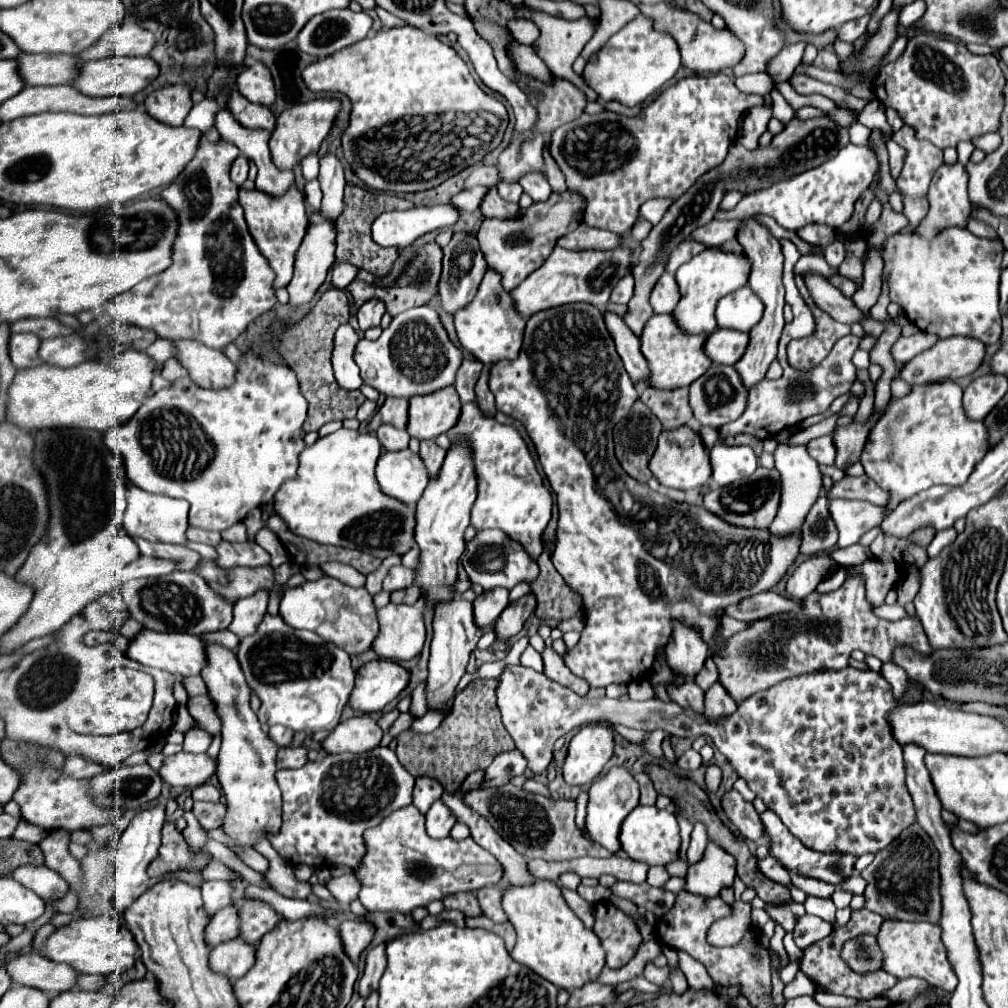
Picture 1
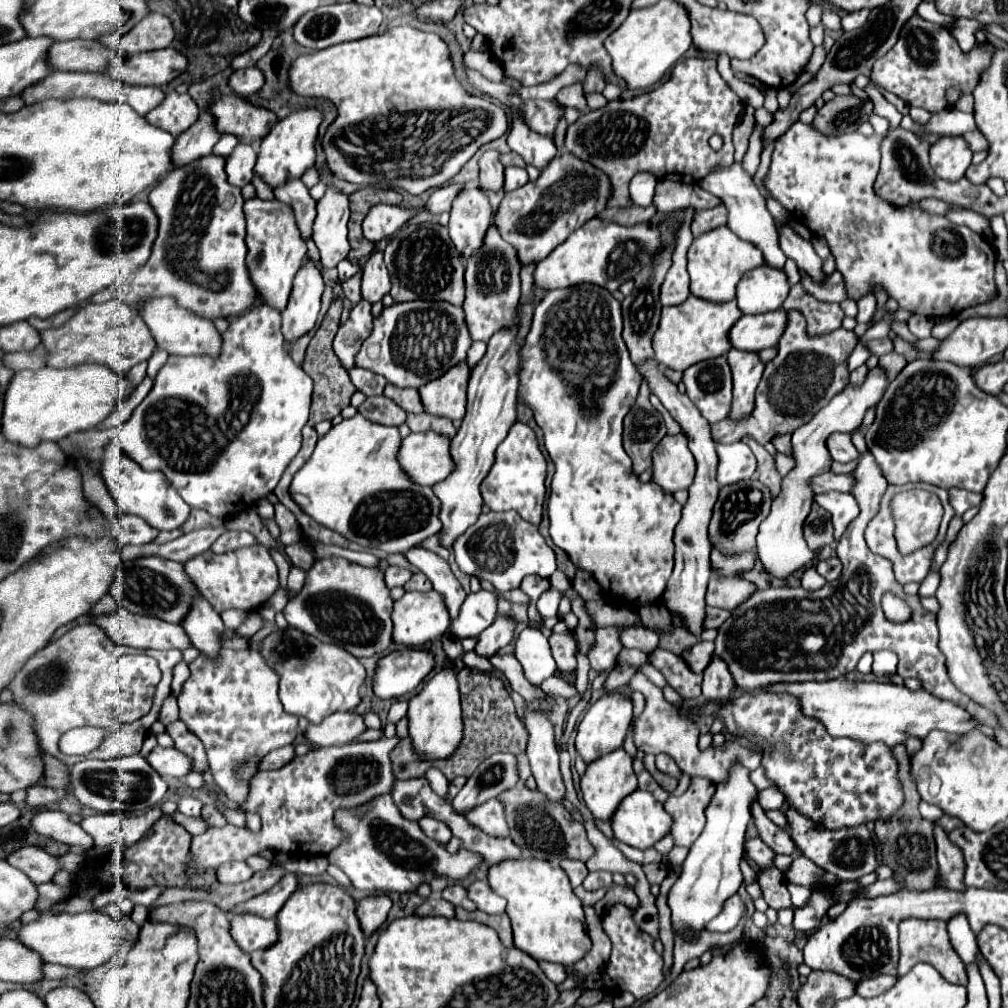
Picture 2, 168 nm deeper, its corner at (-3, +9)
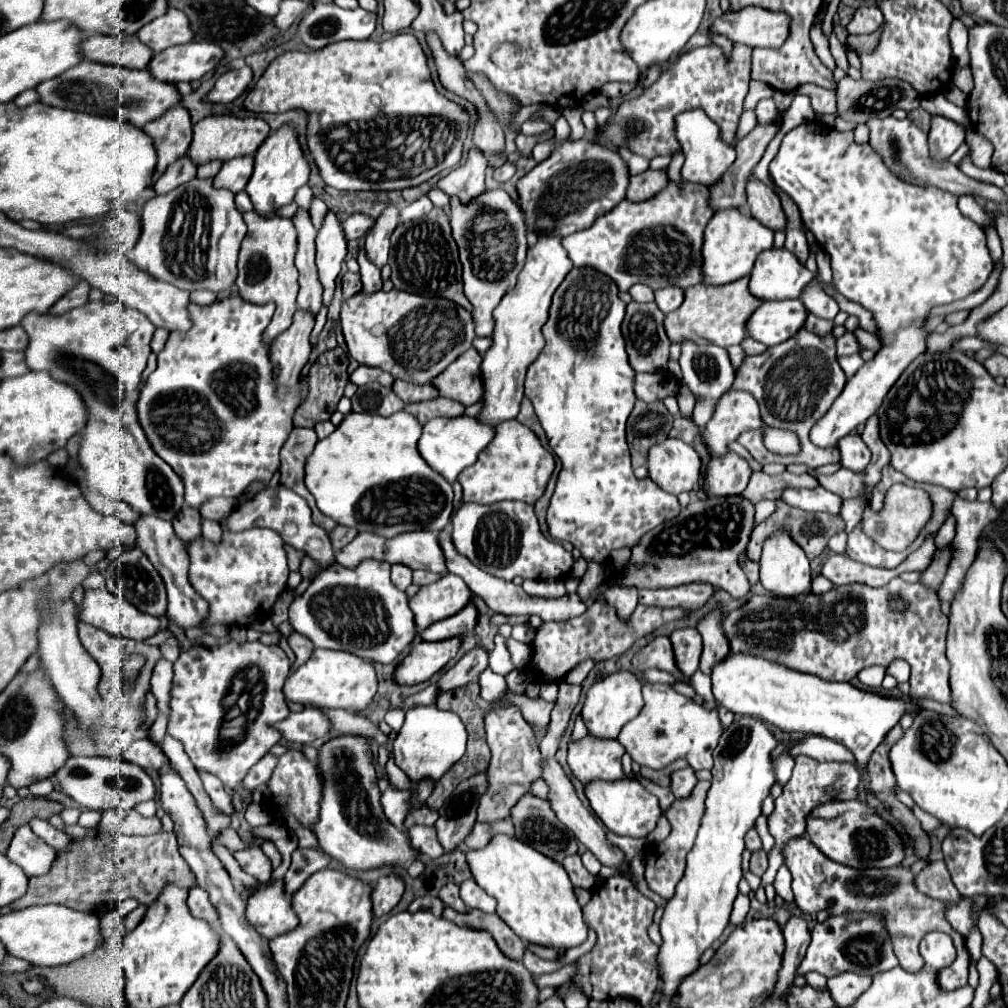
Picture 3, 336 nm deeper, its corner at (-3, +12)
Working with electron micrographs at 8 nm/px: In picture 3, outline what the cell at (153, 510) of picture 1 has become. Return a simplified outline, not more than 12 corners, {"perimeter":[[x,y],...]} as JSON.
{"perimeter":[[111,301],[27,315],[33,371],[89,409],[99,493],[173,519],[183,483],[135,403],[153,323]]}

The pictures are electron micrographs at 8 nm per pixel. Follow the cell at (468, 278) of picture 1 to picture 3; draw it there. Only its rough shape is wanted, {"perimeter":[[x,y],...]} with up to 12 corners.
{"perimeter":[[471,149],[467,161],[437,187],[461,203],[487,191],[485,155]]}

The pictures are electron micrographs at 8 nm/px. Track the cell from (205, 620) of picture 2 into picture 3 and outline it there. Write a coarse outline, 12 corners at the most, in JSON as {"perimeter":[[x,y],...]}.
{"perimeter":[[141,515],[137,547],[167,587],[167,619],[197,627],[209,603],[189,587],[171,521]]}

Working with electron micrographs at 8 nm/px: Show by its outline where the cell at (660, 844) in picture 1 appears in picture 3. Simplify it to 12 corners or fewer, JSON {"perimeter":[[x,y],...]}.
{"perimeter":[[639,781],[589,783],[603,825],[645,839],[663,813]]}

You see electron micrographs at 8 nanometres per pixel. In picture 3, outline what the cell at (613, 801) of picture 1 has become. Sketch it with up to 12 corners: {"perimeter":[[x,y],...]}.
{"perimeter":[[583,737],[567,763],[583,783],[619,781],[625,747]]}

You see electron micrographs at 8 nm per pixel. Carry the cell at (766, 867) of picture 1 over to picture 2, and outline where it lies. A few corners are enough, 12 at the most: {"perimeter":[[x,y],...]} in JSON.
{"perimeter":[[757,836],[745,840],[745,852],[759,866],[773,864],[773,850]]}

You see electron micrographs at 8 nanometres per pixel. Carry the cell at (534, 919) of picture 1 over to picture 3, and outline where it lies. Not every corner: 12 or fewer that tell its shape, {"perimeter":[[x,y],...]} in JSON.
{"perimeter":[[515,837],[467,851],[477,885],[523,941],[587,939],[561,863]]}

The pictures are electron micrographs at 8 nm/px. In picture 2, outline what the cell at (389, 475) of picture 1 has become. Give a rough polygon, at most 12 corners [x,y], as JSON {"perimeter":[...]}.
{"perimeter":[[409,434],[399,462],[417,484],[433,486],[455,470],[451,438]]}

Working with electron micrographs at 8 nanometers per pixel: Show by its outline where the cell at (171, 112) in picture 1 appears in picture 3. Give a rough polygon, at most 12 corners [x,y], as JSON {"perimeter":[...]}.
{"perimeter":[[165,111],[143,131],[159,155],[153,181],[189,149],[191,115]]}

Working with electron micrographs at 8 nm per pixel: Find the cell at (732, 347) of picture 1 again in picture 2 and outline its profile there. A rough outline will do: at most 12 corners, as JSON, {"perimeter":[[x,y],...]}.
{"perimeter":[[783,308],[741,316],[733,348],[775,348],[787,328]]}

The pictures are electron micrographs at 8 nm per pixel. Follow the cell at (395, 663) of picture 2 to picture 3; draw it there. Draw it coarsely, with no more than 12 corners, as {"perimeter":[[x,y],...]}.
{"perimeter":[[461,637],[417,643],[395,685],[419,685],[457,655]]}

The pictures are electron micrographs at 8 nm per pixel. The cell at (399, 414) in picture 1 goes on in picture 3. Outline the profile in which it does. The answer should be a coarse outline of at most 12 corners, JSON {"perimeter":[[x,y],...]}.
{"perimeter":[[395,379],[393,391],[405,403],[419,403],[437,397],[431,383]]}

